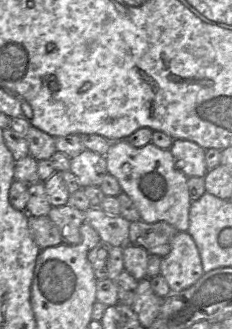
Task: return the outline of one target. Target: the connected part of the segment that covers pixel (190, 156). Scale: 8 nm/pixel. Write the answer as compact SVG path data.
M174 140L169 149L177 168L187 177L204 177L208 171L205 149L189 140Z

